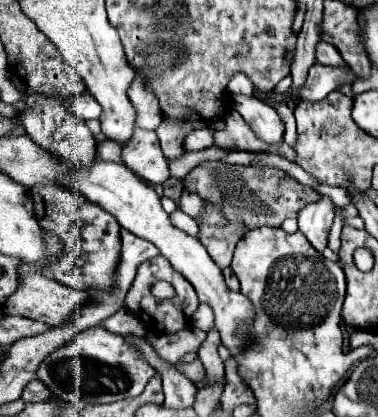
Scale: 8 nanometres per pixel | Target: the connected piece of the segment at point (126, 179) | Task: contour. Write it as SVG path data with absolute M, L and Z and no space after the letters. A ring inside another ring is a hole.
M95 161L95 165L85 169L83 175L77 179L77 189L83 191L89 201L99 203L101 209L111 213L121 227L129 229L137 237L151 241L161 251L161 255L171 263L171 267L175 267L175 271L179 271L195 287L199 303L205 303L213 309L221 341L231 351L231 355L237 355L247 347L247 339L237 335L237 327L241 323L253 321L253 303L245 295L235 293L225 285L221 269L213 263L213 259L209 257L209 253L205 251L205 247L197 237L191 237L185 231L171 225L169 215L163 211L159 195L153 191L151 185L145 185L135 173L131 173L123 165Z

